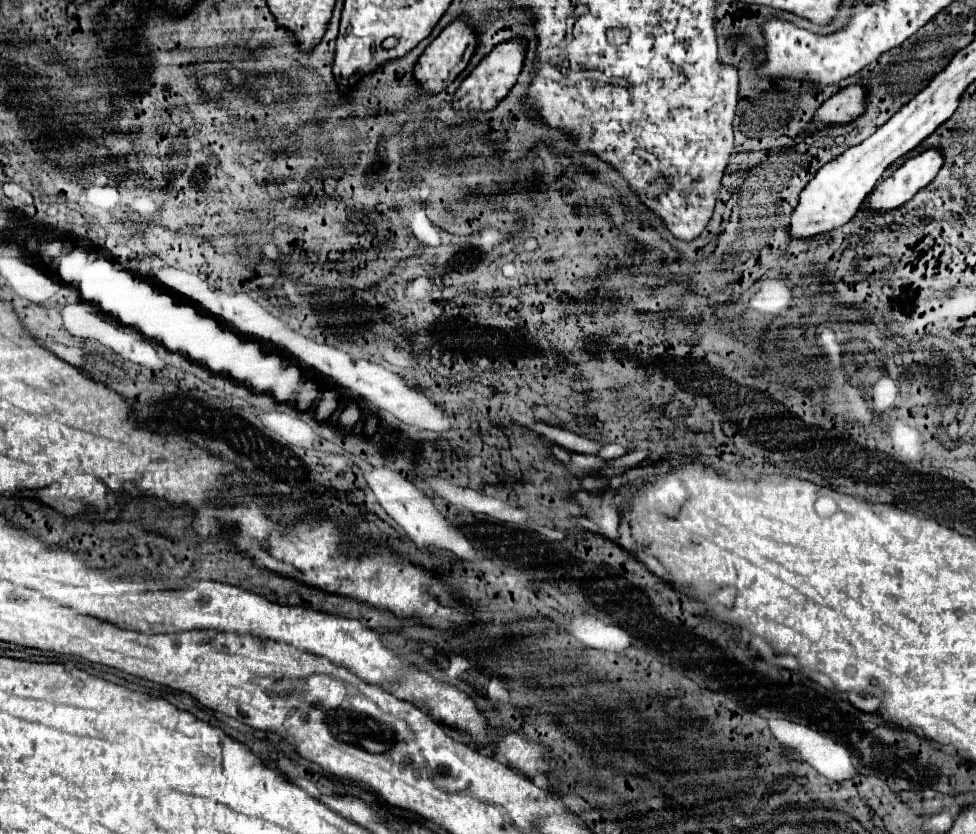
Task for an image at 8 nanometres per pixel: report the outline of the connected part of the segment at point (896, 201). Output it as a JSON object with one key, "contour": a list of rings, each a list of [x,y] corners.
{"contour":[[[926,149],[910,159],[906,159],[888,179],[880,181],[874,191],[862,203],[870,213],[894,211],[910,201],[920,189],[924,189],[944,165],[944,155],[940,149]]]}

